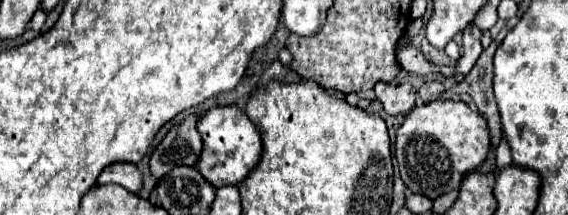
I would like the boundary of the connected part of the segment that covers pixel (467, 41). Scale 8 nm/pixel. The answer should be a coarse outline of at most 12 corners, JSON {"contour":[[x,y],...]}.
{"contour":[[474,23],[462,31],[464,53],[456,67],[442,67],[444,77],[466,75],[482,53],[482,31]]}

